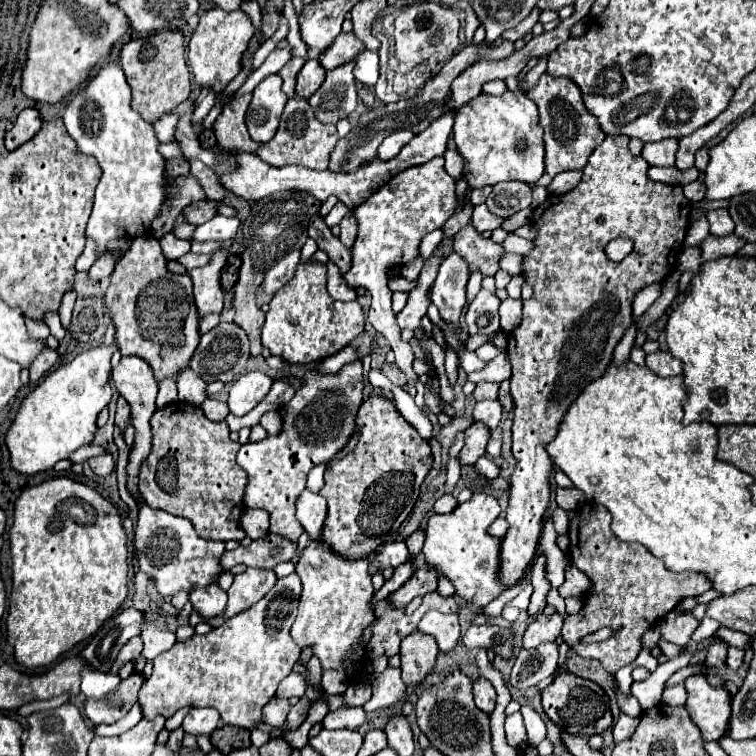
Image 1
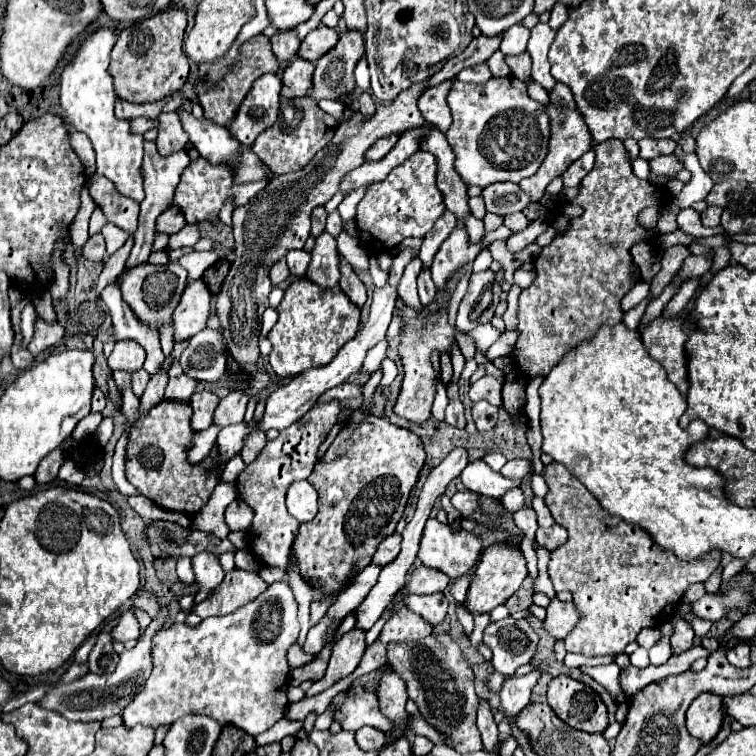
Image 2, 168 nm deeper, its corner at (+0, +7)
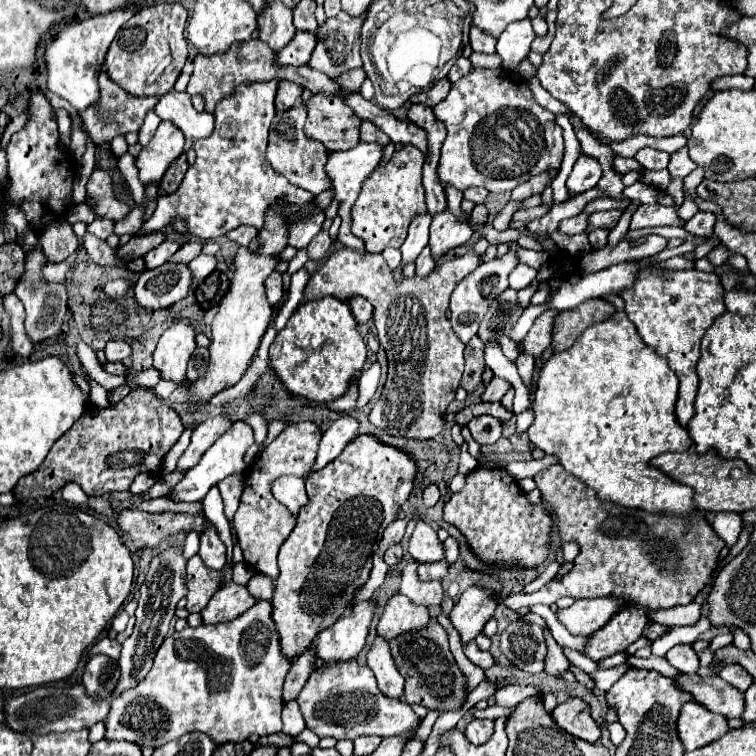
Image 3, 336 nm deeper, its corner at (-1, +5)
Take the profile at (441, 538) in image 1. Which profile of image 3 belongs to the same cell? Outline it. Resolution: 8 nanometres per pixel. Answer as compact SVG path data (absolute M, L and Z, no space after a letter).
M423 520L417 522L409 538L409 554L417 562L435 562L443 560L443 544L437 540L437 532Z

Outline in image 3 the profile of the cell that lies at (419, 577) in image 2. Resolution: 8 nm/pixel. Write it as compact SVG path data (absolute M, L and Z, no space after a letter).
M445 560L419 564L419 576L421 576L421 580L441 580L445 574L447 574L447 562Z

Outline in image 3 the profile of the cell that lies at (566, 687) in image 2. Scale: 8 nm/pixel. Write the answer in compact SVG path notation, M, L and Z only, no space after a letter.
M569 698L565 704L559 704L551 716L559 728L573 734L575 738L581 738L591 744L597 744L601 738L601 730L591 718L589 706L579 698Z

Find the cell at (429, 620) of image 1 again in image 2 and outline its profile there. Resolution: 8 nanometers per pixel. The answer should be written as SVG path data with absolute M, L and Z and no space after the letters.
M444 592L426 594L426 596L408 596L404 598L404 602L412 612L422 616L430 626L442 624L448 614L448 598L444 596Z

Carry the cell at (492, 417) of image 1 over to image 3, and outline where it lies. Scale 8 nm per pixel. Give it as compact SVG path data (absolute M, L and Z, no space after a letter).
M479 416L479 418L473 418L469 424L467 424L471 436L475 442L479 442L481 446L483 444L495 444L499 438L501 438L501 422L493 416Z

